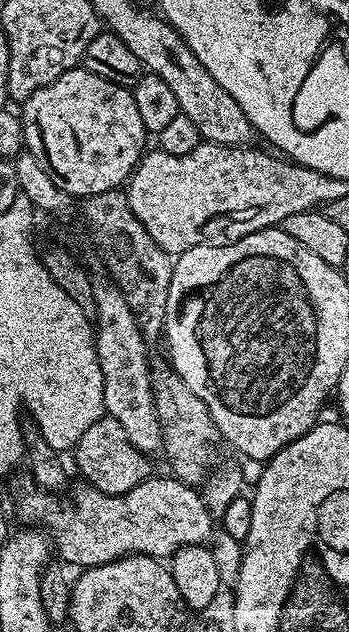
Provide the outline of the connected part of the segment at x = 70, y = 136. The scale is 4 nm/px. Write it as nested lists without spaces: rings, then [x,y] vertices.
[[[86,68],[67,70],[57,76],[57,80],[45,84],[45,88],[37,88],[33,96],[21,103],[21,121],[25,149],[37,156],[49,180],[53,180],[57,188],[75,200],[86,200],[101,192],[120,189],[135,171],[149,141],[145,124],[141,124],[141,115],[137,112],[137,100],[133,100],[131,90],[113,84]]]

